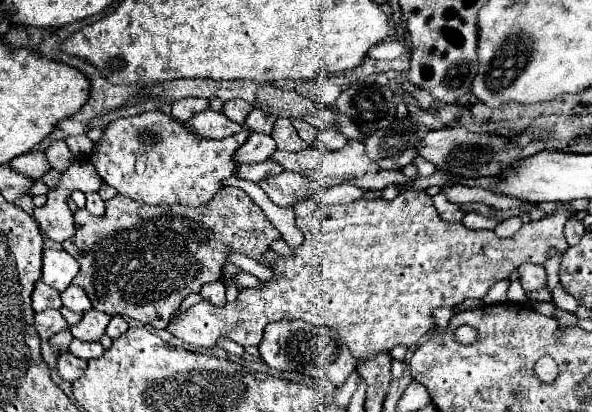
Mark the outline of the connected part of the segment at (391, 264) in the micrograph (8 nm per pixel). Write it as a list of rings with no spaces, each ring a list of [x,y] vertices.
[[[410,187],[402,189],[400,195],[398,195],[396,199],[392,199],[392,201],[386,201],[386,199],[376,199],[376,201],[358,199],[358,201],[348,203],[348,205],[320,205],[320,203],[314,201],[314,199],[306,199],[306,201],[300,201],[300,203],[294,205],[294,213],[296,213],[296,227],[304,233],[304,243],[302,243],[300,247],[294,249],[292,257],[278,257],[278,259],[274,261],[274,265],[272,265],[274,277],[272,277],[272,279],[264,281],[262,287],[246,287],[246,289],[242,289],[242,291],[238,293],[238,297],[236,297],[234,303],[224,303],[224,305],[218,307],[218,305],[212,305],[212,303],[208,303],[208,301],[200,301],[200,303],[196,303],[194,307],[190,307],[184,315],[174,317],[174,319],[170,321],[170,325],[168,325],[168,331],[170,331],[174,337],[178,337],[180,341],[184,341],[184,343],[188,343],[188,345],[194,345],[194,347],[198,347],[198,349],[212,349],[212,347],[218,345],[218,341],[220,341],[222,337],[226,337],[226,339],[230,339],[230,341],[242,345],[242,347],[248,347],[248,345],[254,345],[254,347],[256,347],[256,345],[262,343],[266,325],[270,325],[270,323],[274,323],[274,321],[282,321],[282,319],[302,319],[302,321],[306,321],[306,323],[312,323],[312,325],[326,325],[326,327],[332,327],[334,331],[338,331],[338,335],[346,341],[346,345],[348,345],[352,357],[358,359],[358,361],[370,359],[370,357],[378,355],[380,351],[392,351],[396,345],[412,347],[412,345],[418,345],[418,339],[420,339],[420,337],[424,337],[428,331],[434,329],[434,311],[436,311],[436,309],[440,309],[440,307],[454,309],[454,307],[460,305],[464,299],[482,299],[482,297],[488,293],[488,289],[490,289],[496,281],[508,279],[510,273],[512,273],[518,265],[522,265],[522,263],[534,263],[534,265],[542,265],[542,267],[544,267],[544,265],[548,263],[548,259],[550,259],[550,249],[556,249],[558,253],[564,253],[566,247],[568,247],[568,243],[566,243],[566,239],[564,239],[562,229],[564,229],[564,223],[566,223],[570,217],[576,215],[576,209],[570,207],[570,205],[566,205],[566,203],[558,203],[558,207],[556,207],[554,213],[542,217],[540,221],[530,221],[530,223],[522,225],[518,233],[514,233],[512,237],[506,237],[506,239],[498,237],[494,231],[488,231],[488,229],[478,229],[478,231],[476,231],[476,229],[466,229],[460,221],[458,221],[458,223],[454,223],[454,221],[448,223],[448,221],[440,219],[440,215],[436,213],[436,207],[434,207],[434,203],[432,203],[432,197],[430,197],[424,189],[410,189]]]

